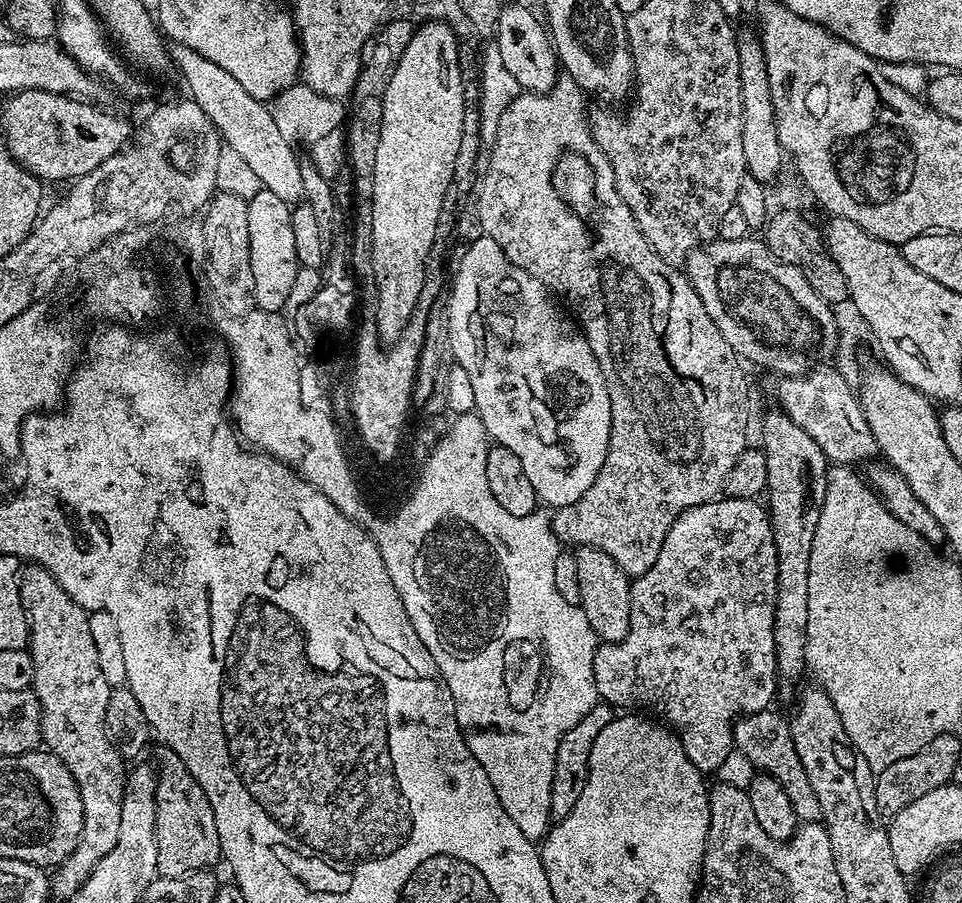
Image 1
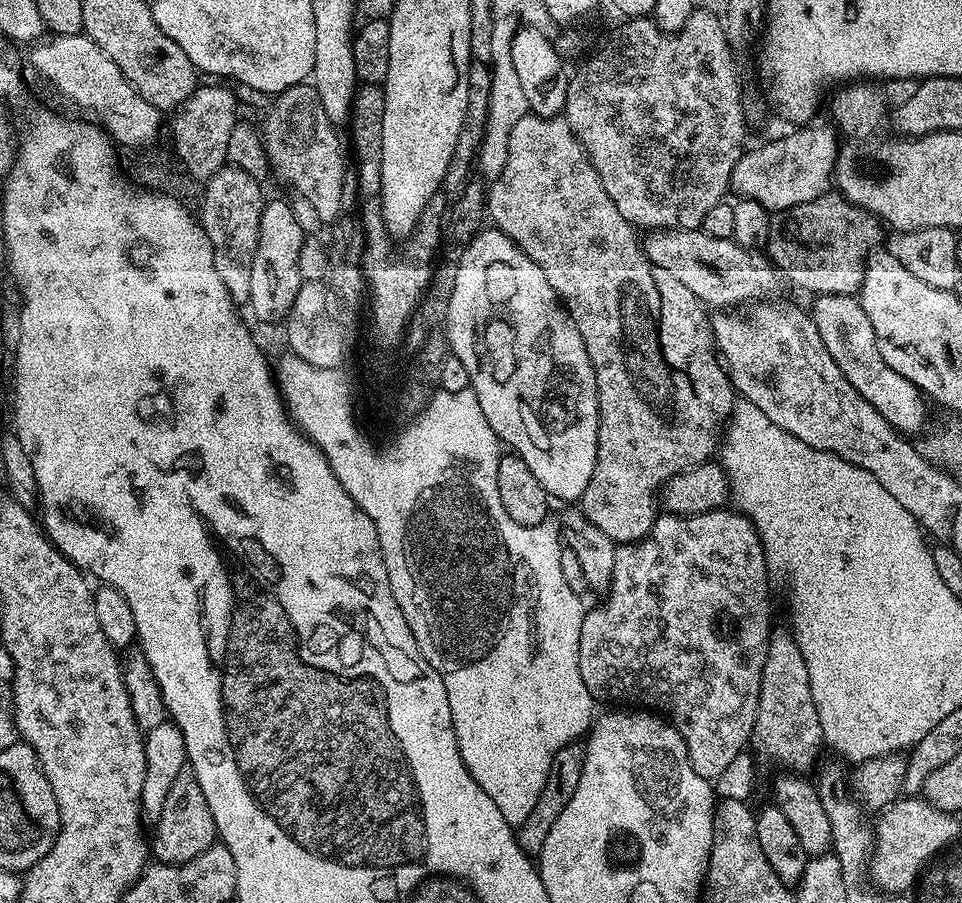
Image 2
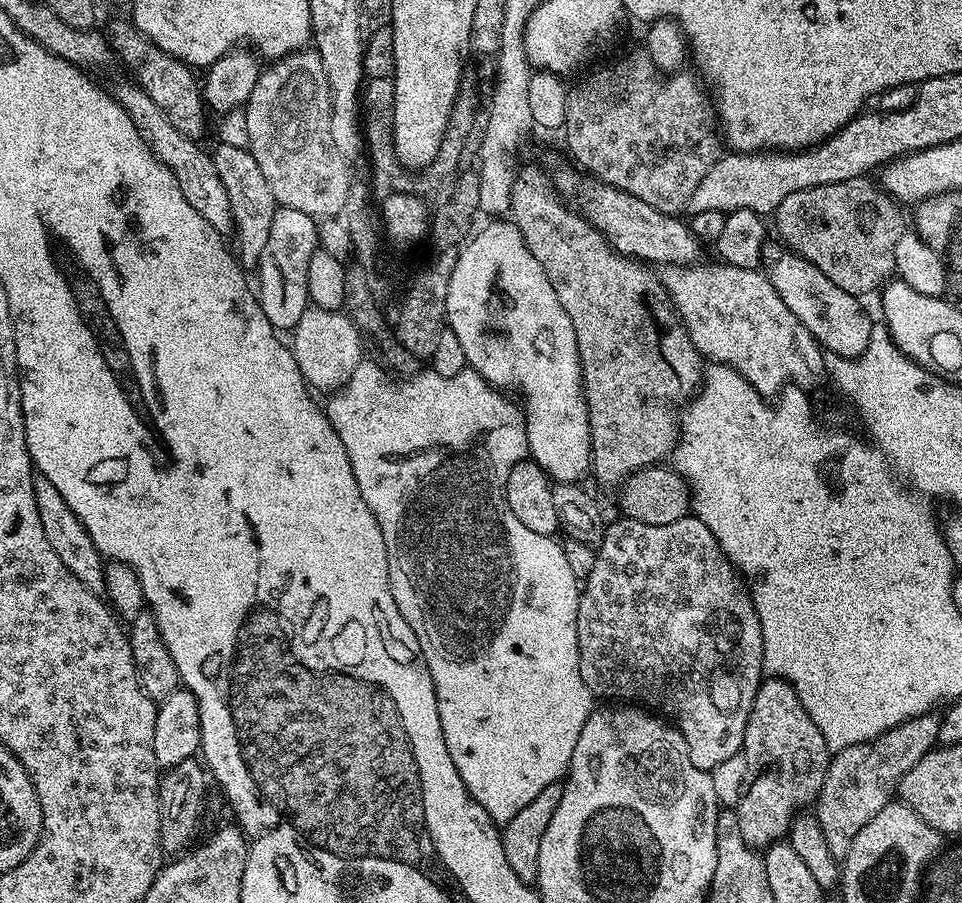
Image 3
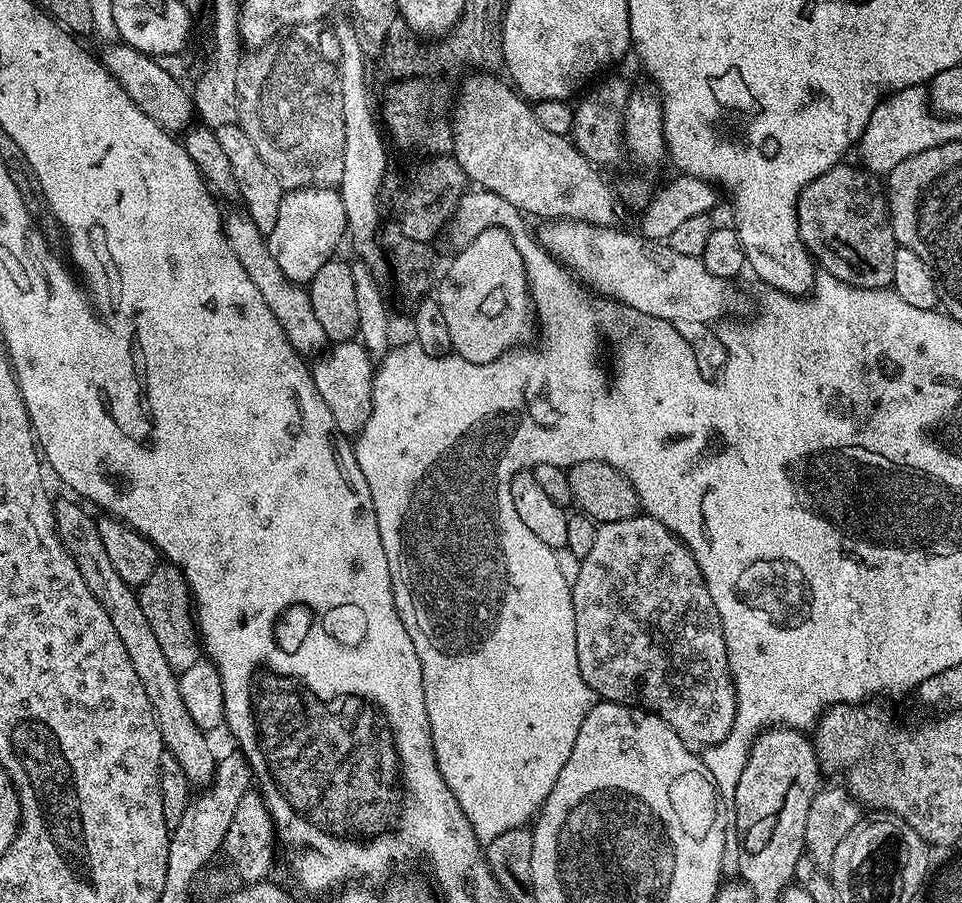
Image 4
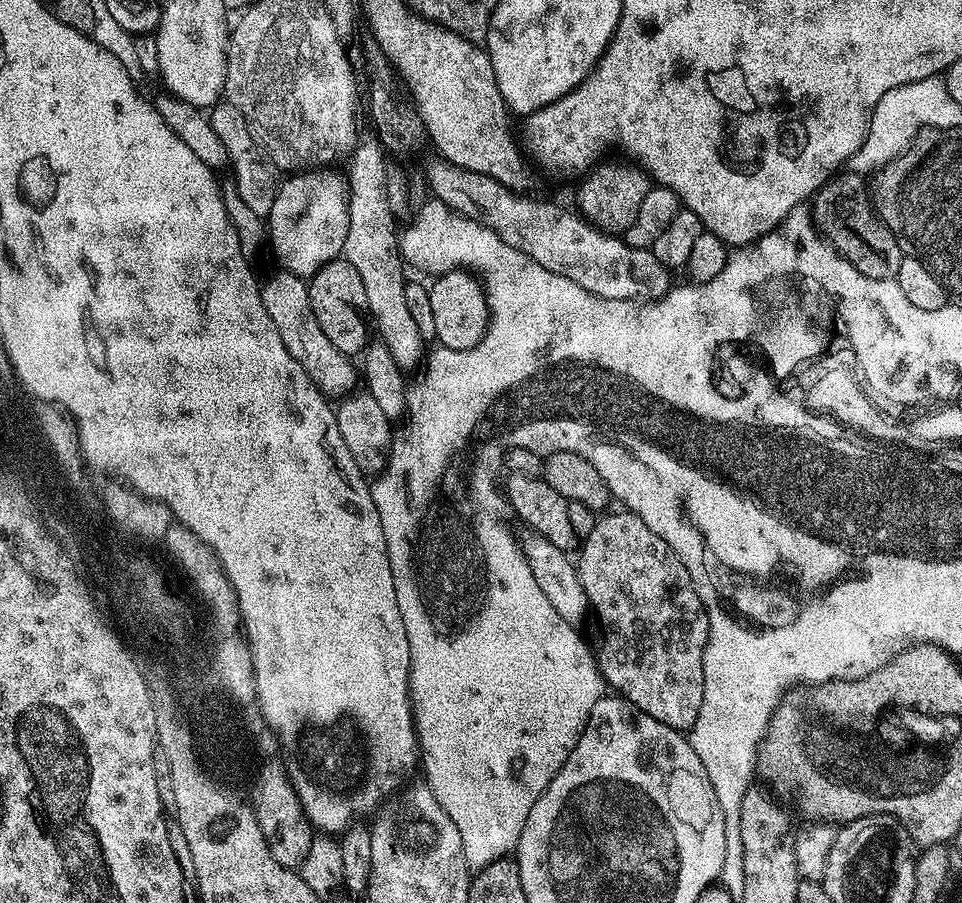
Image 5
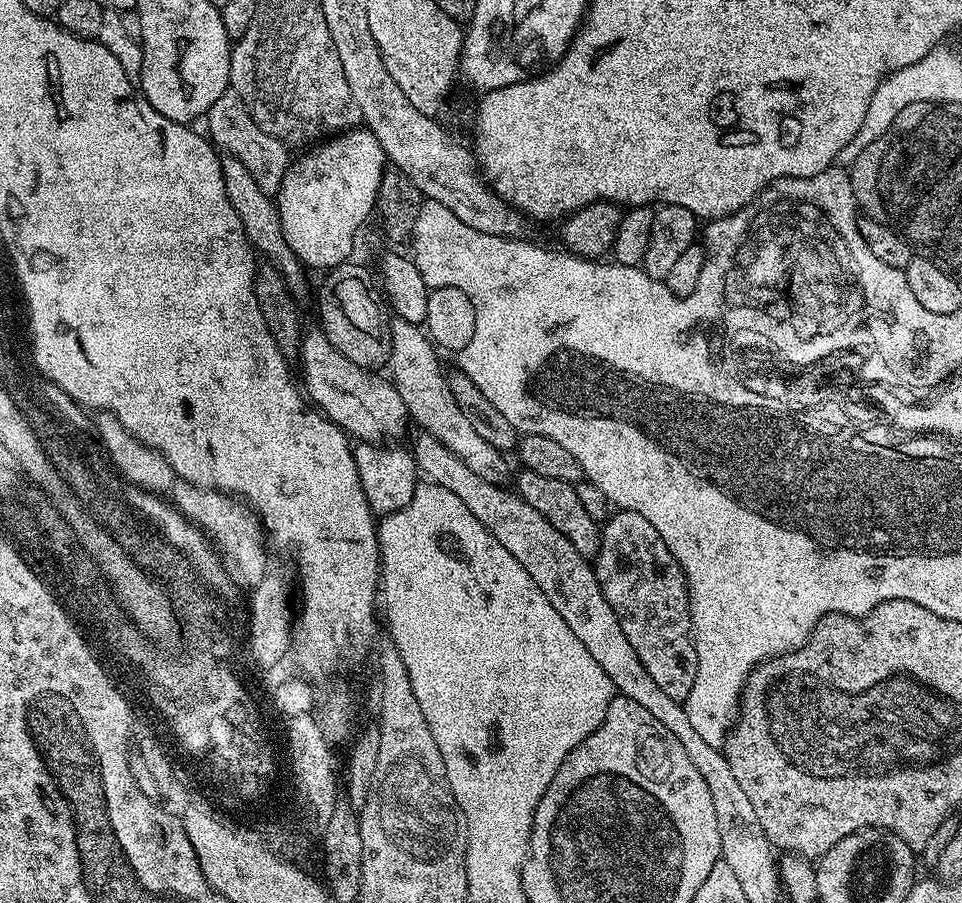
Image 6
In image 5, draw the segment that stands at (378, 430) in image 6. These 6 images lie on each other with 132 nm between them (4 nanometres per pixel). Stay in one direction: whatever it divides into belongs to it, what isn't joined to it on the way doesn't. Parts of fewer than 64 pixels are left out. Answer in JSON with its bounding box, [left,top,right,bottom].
[260,270,358,398]

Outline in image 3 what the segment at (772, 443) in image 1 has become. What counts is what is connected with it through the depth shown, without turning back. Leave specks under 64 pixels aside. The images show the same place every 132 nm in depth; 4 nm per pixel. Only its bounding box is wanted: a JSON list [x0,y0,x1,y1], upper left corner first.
[734,678,830,850]

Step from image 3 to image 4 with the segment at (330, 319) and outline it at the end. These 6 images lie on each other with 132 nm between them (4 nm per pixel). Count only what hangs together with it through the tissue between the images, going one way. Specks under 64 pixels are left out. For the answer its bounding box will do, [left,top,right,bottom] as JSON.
[311,339,373,433]

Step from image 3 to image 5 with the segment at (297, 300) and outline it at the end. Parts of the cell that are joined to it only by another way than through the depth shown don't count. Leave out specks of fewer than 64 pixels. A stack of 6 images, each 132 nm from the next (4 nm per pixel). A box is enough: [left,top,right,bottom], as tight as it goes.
[266,167,348,278]

